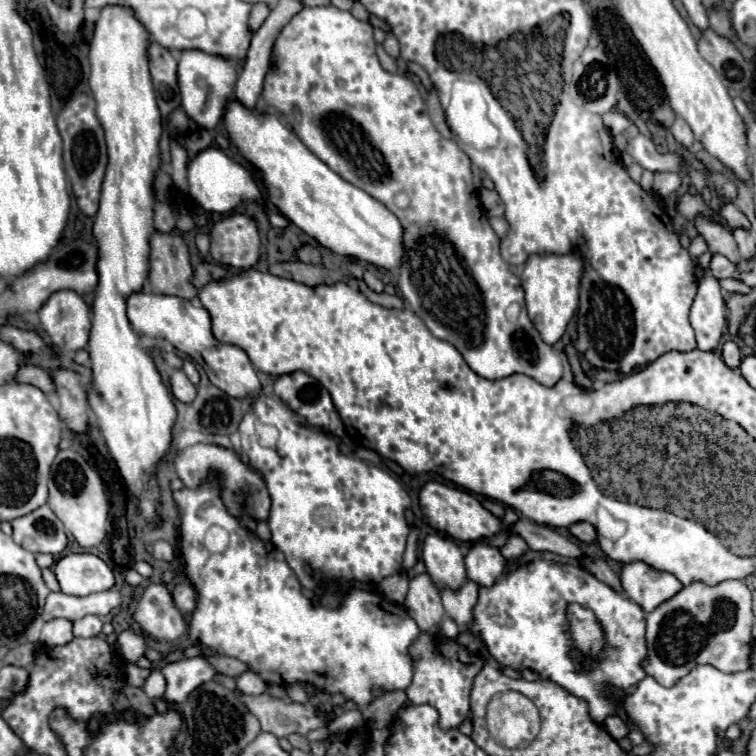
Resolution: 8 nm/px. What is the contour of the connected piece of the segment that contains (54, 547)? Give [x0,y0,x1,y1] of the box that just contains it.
[12,505,66,555]

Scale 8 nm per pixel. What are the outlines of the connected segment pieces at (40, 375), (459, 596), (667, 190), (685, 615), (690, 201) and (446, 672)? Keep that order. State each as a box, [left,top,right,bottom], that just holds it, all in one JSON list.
[[16,365,56,395],[440,581,478,625],[654,173,682,197],[644,581,754,687],[678,195,712,219],[406,631,482,729]]

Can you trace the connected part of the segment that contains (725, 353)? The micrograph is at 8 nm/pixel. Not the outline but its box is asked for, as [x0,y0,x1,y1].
[722,343,742,369]

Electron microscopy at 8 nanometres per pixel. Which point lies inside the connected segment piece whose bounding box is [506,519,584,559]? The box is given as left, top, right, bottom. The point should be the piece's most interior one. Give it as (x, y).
(539, 537)

